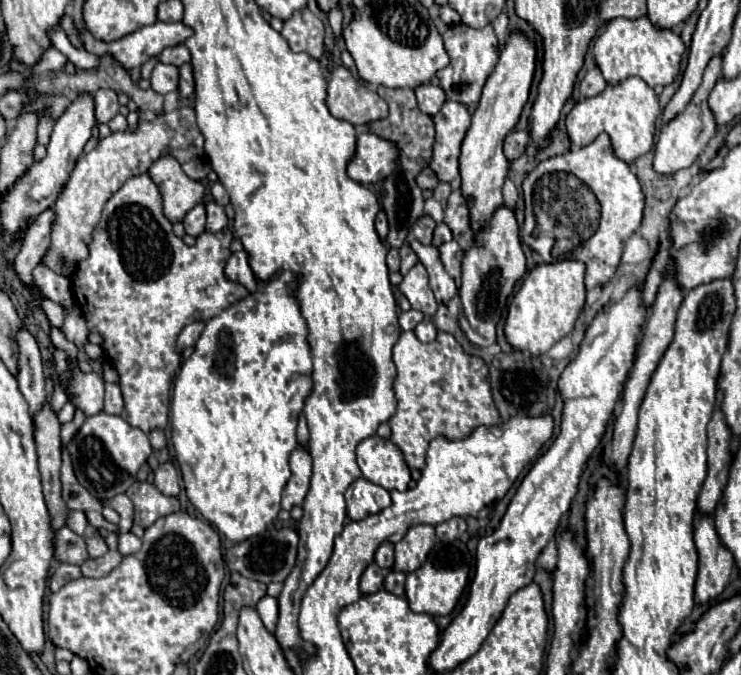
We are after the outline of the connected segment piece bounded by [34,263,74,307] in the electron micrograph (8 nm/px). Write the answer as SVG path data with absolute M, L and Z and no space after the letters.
M42 263L34 269L34 283L38 287L42 287L44 295L48 299L52 299L54 303L58 303L62 307L72 307L74 305L74 293L72 293L70 279L56 275L48 267L44 267Z

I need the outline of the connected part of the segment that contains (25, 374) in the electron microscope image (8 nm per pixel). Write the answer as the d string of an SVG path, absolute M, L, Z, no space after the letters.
M20 329L16 335L16 341L20 345L20 361L18 361L18 385L20 393L24 395L28 407L30 407L30 417L42 409L46 403L46 387L44 387L44 373L42 373L42 357L36 339L26 331Z

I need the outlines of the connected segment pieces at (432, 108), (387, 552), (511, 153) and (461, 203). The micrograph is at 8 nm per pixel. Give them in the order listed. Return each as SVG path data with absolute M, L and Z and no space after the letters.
M424 83L414 91L416 91L416 97L418 97L418 109L422 113L428 113L428 115L436 115L446 101L442 87L436 87L432 83Z
M382 543L376 551L376 559L374 559L380 567L390 569L394 565L394 545L392 543Z
M512 131L506 139L504 139L504 155L508 161L518 159L528 145L528 133L526 131Z
M460 189L452 191L452 195L448 197L448 207L446 207L446 213L444 213L444 223L450 227L454 237L470 229L468 205L466 205L466 199L462 197Z

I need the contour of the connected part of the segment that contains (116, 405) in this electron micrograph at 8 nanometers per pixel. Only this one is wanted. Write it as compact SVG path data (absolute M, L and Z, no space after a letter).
M106 383L104 411L112 413L112 415L120 415L120 411L122 411L122 393L120 393L120 387L114 383Z

